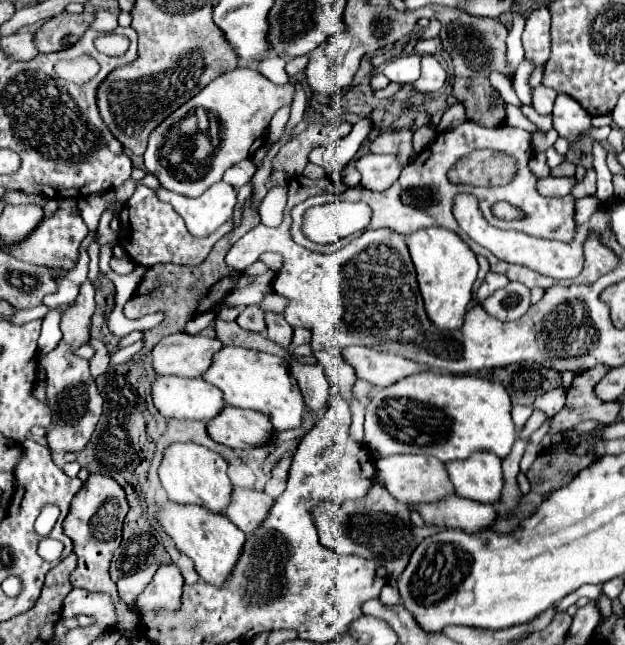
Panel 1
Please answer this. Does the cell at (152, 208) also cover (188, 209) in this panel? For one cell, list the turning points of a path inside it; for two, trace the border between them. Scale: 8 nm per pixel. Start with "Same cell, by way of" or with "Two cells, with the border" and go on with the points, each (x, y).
Two cells, with the border (155, 189), (157, 197), (174, 207), (174, 210), (184, 219), (189, 233), (195, 236)

